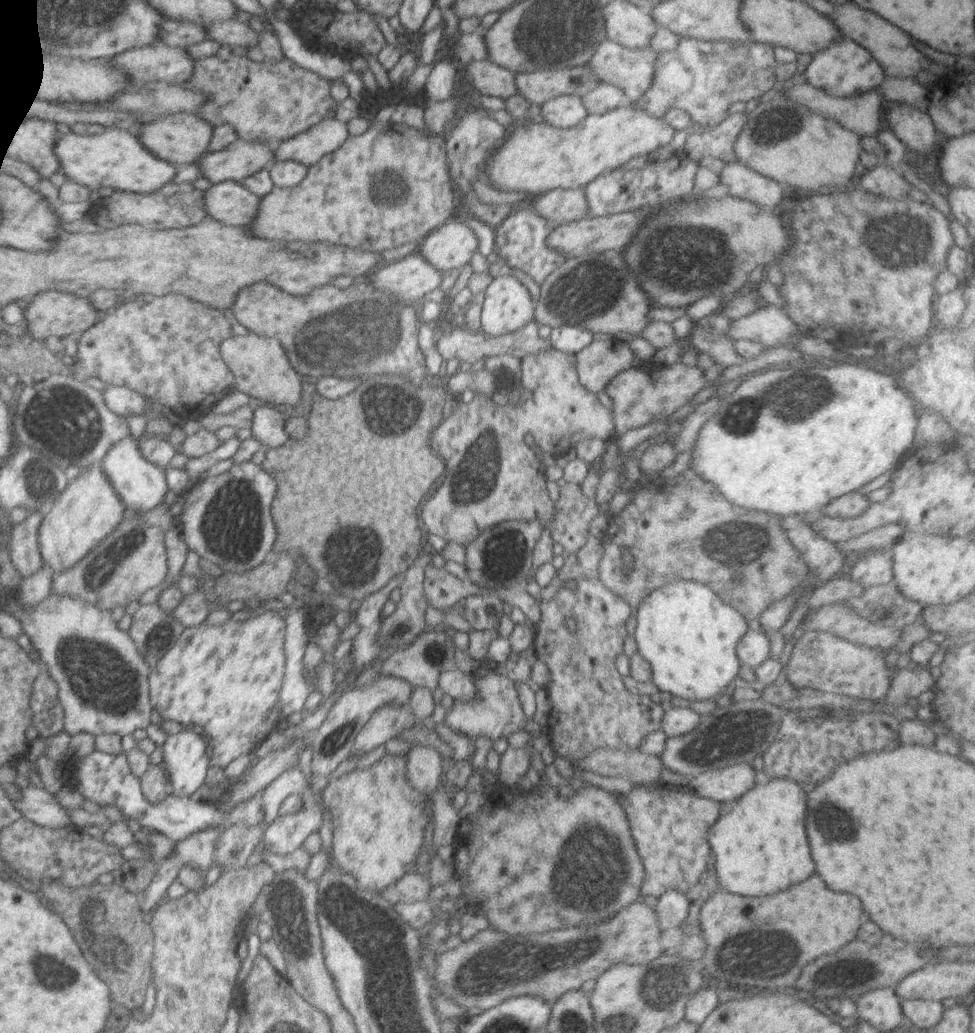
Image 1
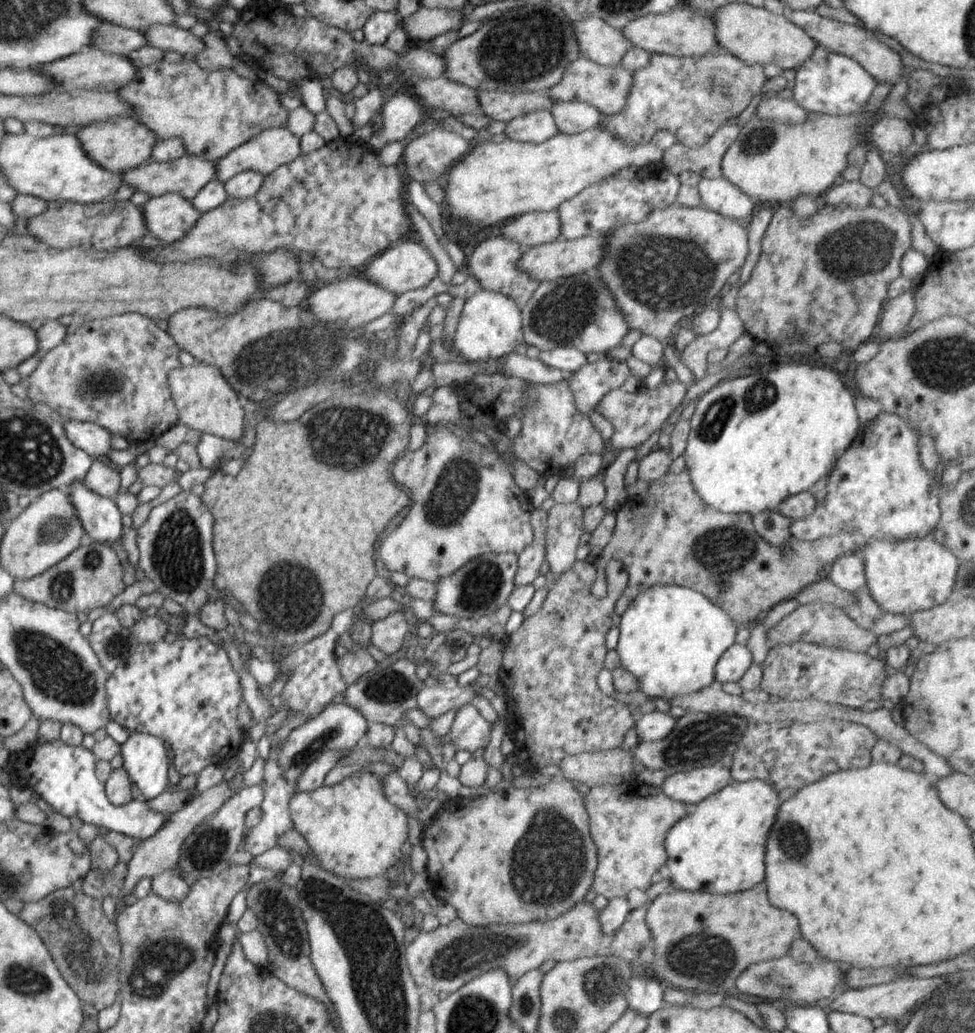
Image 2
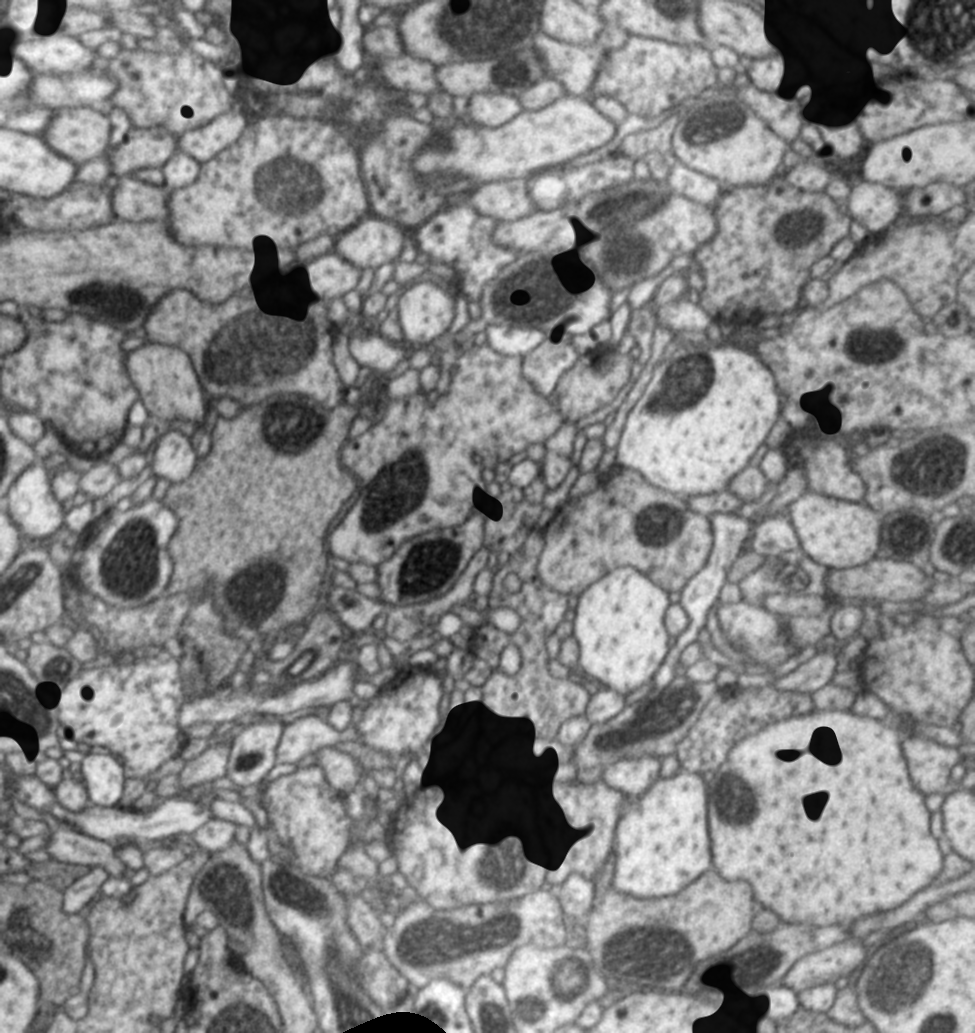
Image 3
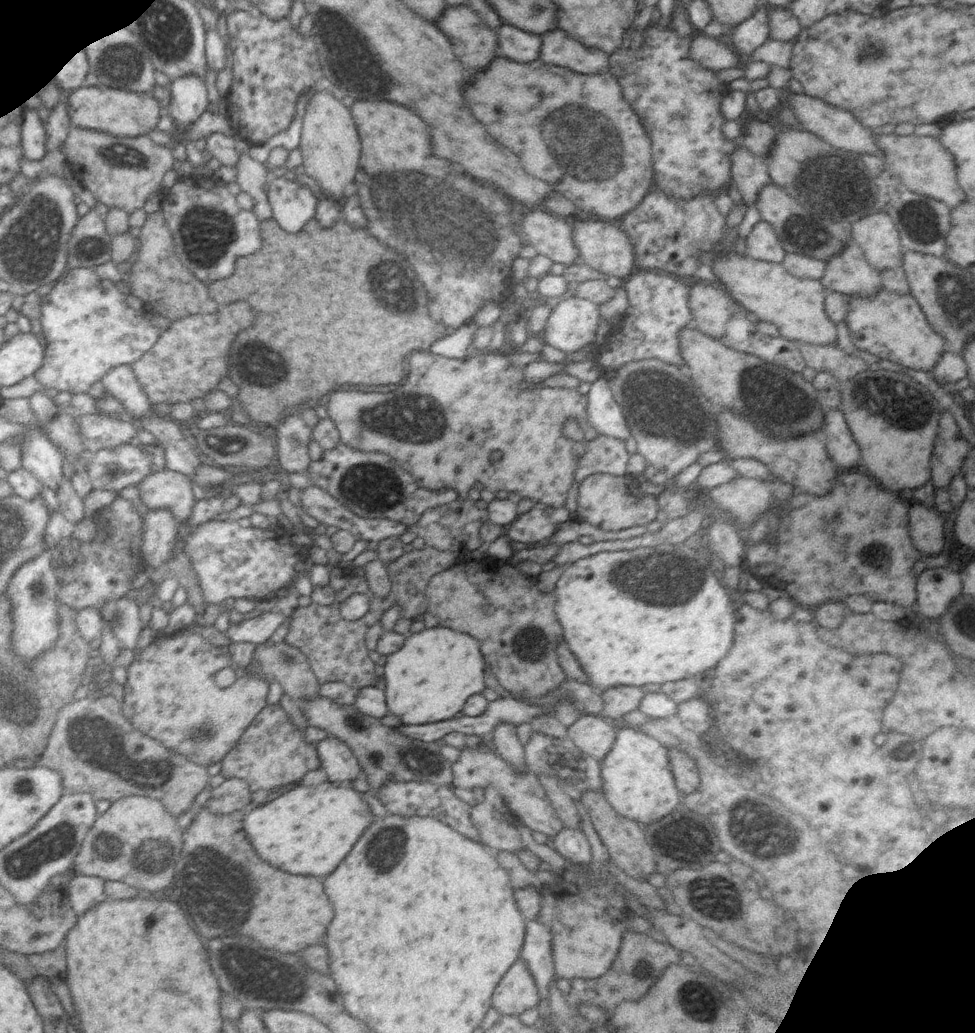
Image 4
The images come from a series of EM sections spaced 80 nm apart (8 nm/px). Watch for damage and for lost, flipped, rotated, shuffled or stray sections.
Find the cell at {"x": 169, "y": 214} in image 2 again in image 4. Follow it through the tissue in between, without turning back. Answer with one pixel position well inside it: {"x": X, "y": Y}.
{"x": 473, "y": 42}

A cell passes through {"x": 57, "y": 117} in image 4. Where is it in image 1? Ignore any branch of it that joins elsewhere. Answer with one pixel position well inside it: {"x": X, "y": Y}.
{"x": 24, "y": 550}

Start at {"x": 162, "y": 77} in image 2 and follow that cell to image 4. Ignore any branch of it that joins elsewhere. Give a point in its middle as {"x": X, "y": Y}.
{"x": 596, "y": 8}

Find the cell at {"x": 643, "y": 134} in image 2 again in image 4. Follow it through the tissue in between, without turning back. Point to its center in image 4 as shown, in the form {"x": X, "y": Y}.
{"x": 891, "y": 327}

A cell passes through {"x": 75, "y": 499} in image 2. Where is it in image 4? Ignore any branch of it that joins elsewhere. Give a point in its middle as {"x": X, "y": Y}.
{"x": 189, "y": 99}

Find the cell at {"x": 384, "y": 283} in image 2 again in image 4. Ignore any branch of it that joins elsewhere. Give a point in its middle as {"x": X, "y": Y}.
{"x": 605, "y": 248}

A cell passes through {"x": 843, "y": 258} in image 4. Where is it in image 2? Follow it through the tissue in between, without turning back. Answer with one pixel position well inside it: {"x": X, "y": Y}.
{"x": 607, "y": 89}

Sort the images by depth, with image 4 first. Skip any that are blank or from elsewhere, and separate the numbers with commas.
4, 3, 1, 2

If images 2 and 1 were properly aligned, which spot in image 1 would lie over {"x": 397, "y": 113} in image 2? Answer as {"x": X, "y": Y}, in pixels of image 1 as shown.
{"x": 430, "y": 101}

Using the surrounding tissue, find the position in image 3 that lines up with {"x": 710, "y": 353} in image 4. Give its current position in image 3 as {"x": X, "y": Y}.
{"x": 550, "y": 221}

